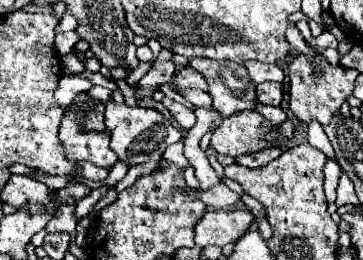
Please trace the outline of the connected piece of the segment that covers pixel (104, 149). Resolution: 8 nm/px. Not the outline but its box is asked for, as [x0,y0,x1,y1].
[59,109,117,169]

